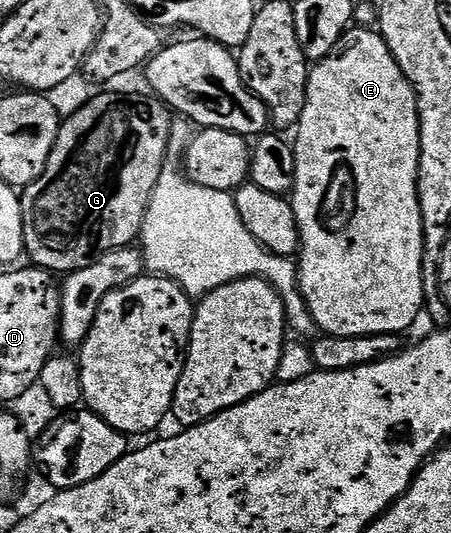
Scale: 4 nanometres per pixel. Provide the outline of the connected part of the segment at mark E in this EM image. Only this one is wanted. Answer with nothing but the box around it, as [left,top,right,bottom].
[291,29,425,336]

